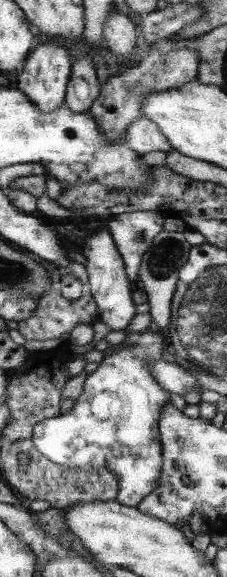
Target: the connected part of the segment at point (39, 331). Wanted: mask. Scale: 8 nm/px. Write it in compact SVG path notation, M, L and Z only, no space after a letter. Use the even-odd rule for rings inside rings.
M58 288L49 289L38 300L35 312L26 319L18 319L17 330L26 338L61 338L63 334L70 333L79 324L93 324L98 306L91 295L71 300L61 295Z

